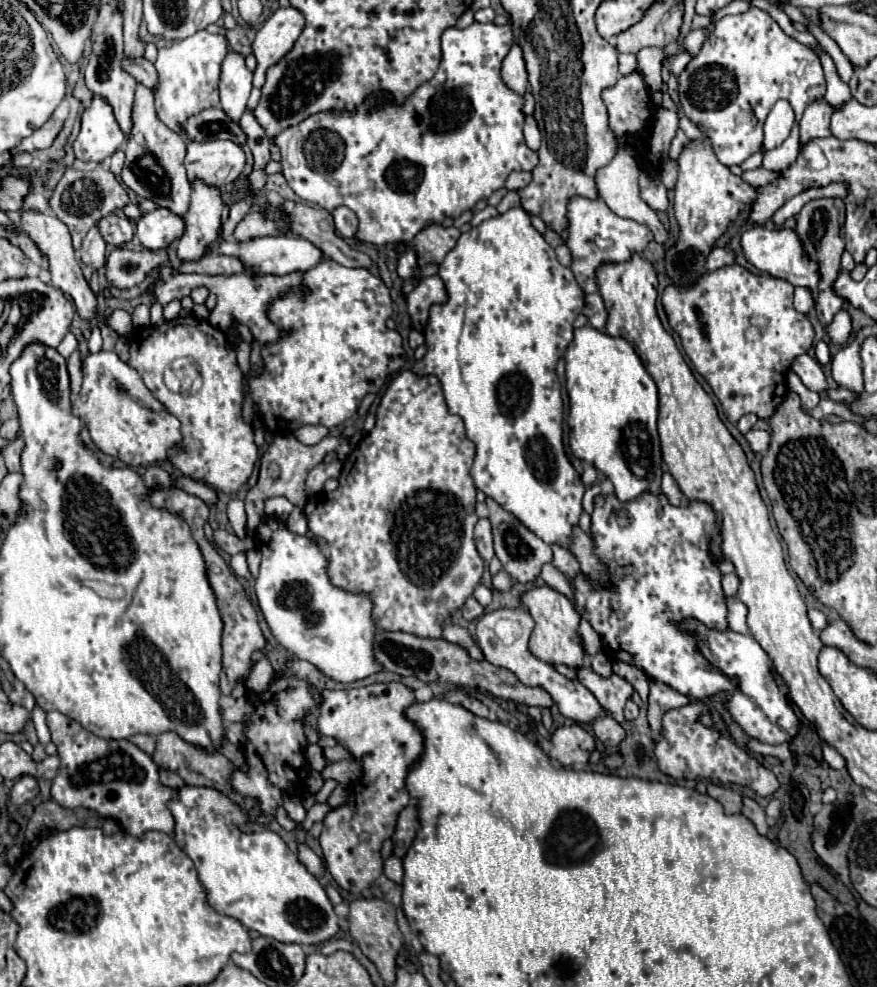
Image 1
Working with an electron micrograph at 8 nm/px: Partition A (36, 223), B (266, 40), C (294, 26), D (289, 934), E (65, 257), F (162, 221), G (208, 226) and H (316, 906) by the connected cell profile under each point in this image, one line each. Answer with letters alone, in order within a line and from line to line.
A E
B C
D H
F
G

